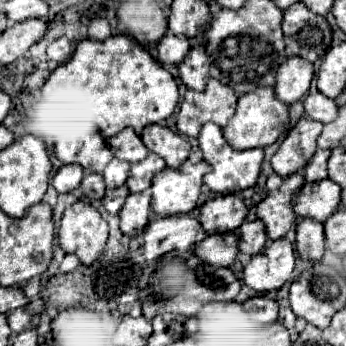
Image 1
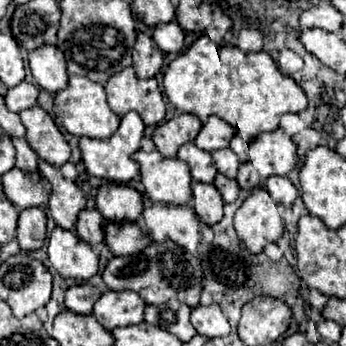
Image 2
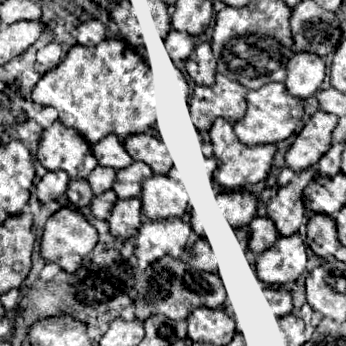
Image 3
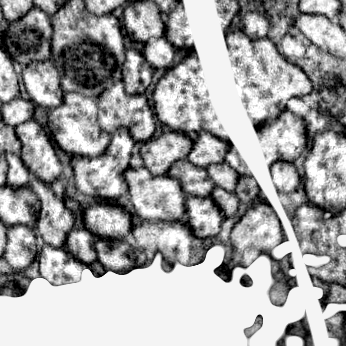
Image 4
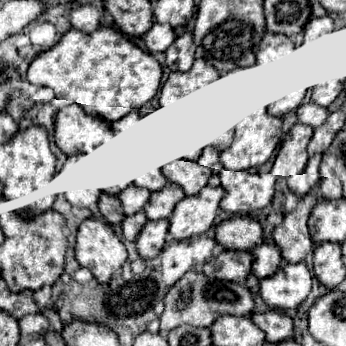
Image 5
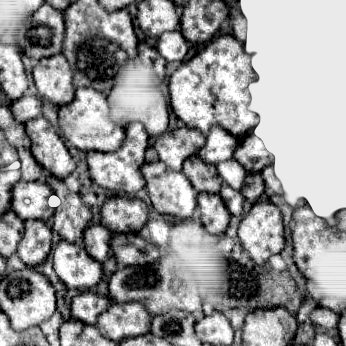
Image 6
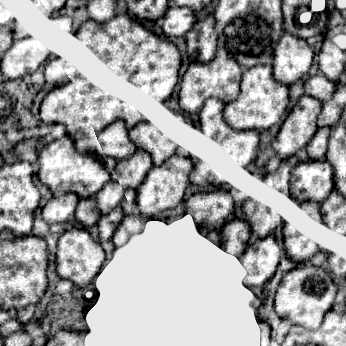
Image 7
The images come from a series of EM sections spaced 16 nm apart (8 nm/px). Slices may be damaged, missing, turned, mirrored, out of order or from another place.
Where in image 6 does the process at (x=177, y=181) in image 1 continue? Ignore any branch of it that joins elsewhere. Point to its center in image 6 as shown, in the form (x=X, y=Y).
(x=169, y=192)

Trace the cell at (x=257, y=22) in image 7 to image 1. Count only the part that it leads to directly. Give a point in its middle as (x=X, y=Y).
(x=245, y=47)

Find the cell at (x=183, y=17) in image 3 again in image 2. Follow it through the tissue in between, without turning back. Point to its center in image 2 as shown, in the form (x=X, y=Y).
(x=151, y=3)

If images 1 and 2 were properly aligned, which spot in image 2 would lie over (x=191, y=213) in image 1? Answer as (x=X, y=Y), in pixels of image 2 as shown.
(x=150, y=202)

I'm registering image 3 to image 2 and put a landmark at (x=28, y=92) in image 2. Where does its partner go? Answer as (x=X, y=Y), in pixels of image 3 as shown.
(x=327, y=97)

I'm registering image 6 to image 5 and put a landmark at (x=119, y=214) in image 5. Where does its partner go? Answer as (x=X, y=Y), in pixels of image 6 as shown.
(x=245, y=190)

